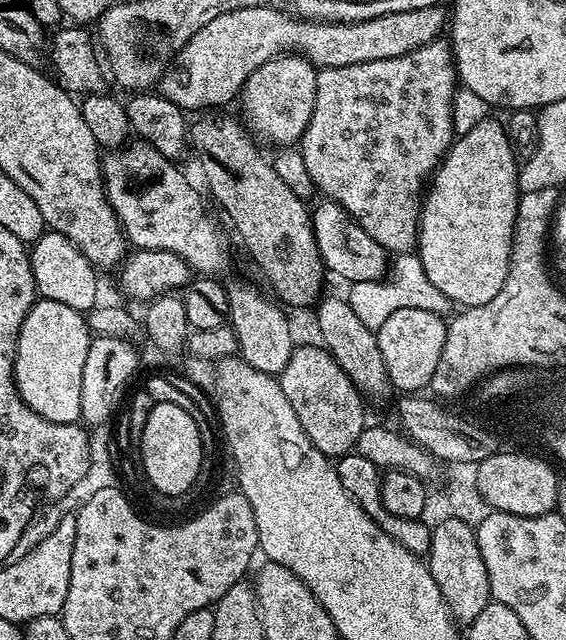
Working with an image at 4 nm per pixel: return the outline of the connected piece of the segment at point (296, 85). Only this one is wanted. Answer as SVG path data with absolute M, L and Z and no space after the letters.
M282 53L270 59L270 63L262 63L262 67L246 79L238 98L239 104L244 104L243 124L261 142L295 146L310 123L310 115L314 115L317 72L316 66L299 53Z

